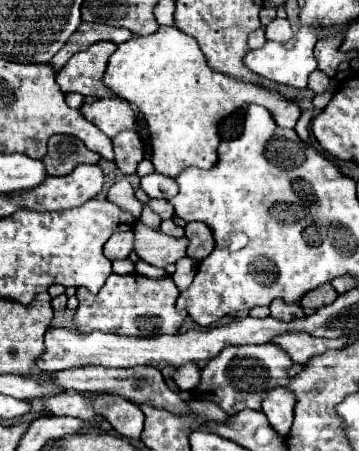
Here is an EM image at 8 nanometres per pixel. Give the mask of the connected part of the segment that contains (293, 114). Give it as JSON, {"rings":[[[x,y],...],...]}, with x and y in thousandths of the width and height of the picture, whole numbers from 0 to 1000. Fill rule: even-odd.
{"rings":[[[443,58],[432,75],[382,80],[331,98],[304,129],[287,186],[331,217],[359,222],[404,262],[426,328],[421,359],[454,390],[487,390],[521,368],[588,373],[604,359],[610,324],[599,279],[616,262],[699,226],[738,235],[788,284],[822,284],[838,253],[827,231],[799,231],[777,208],[733,204],[727,191],[593,160],[549,89],[487,58]]]}

